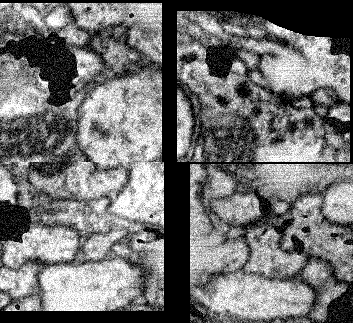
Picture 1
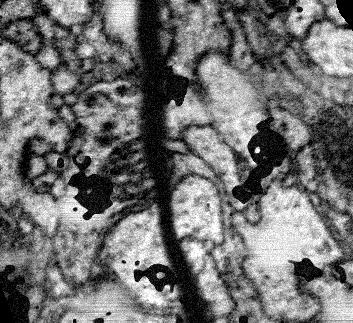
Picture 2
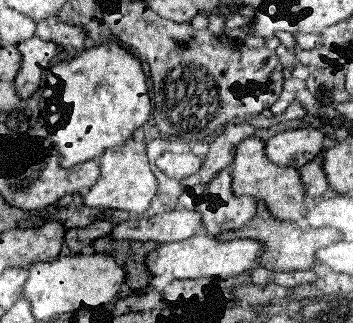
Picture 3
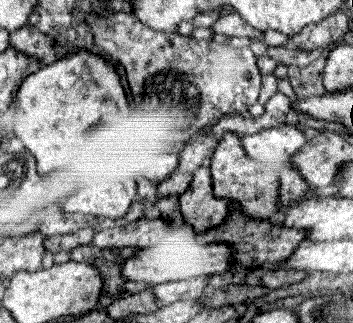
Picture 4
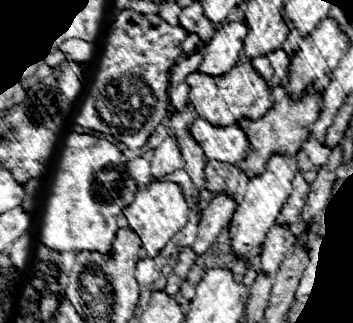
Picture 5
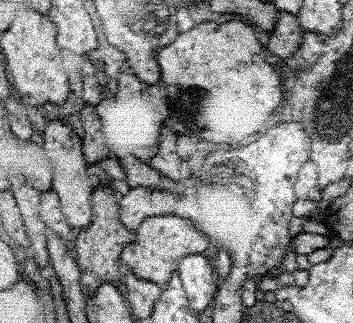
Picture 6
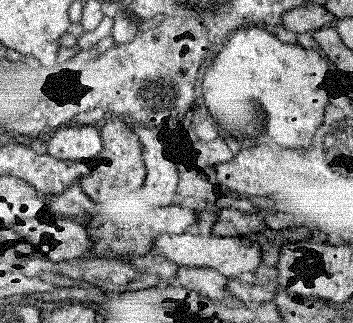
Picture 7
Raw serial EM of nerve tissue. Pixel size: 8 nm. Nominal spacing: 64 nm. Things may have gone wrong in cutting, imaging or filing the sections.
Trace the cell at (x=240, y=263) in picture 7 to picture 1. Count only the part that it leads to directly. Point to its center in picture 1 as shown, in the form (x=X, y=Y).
(x=252, y=299)

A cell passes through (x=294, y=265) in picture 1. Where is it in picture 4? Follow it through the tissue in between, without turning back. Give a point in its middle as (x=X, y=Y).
(x=200, y=207)

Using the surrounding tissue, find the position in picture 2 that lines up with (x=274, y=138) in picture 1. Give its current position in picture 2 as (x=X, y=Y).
(x=119, y=130)

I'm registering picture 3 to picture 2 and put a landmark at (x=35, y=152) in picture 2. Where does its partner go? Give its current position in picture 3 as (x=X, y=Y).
(x=234, y=8)

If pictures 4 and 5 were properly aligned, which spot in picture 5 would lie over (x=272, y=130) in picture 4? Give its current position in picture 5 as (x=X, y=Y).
(x=217, y=38)

